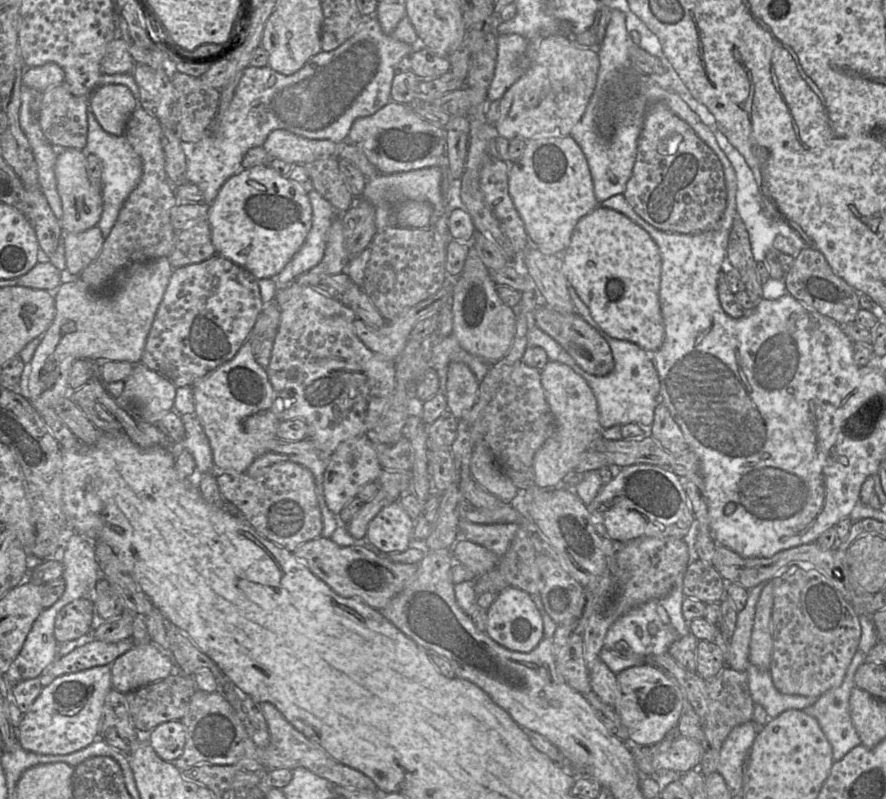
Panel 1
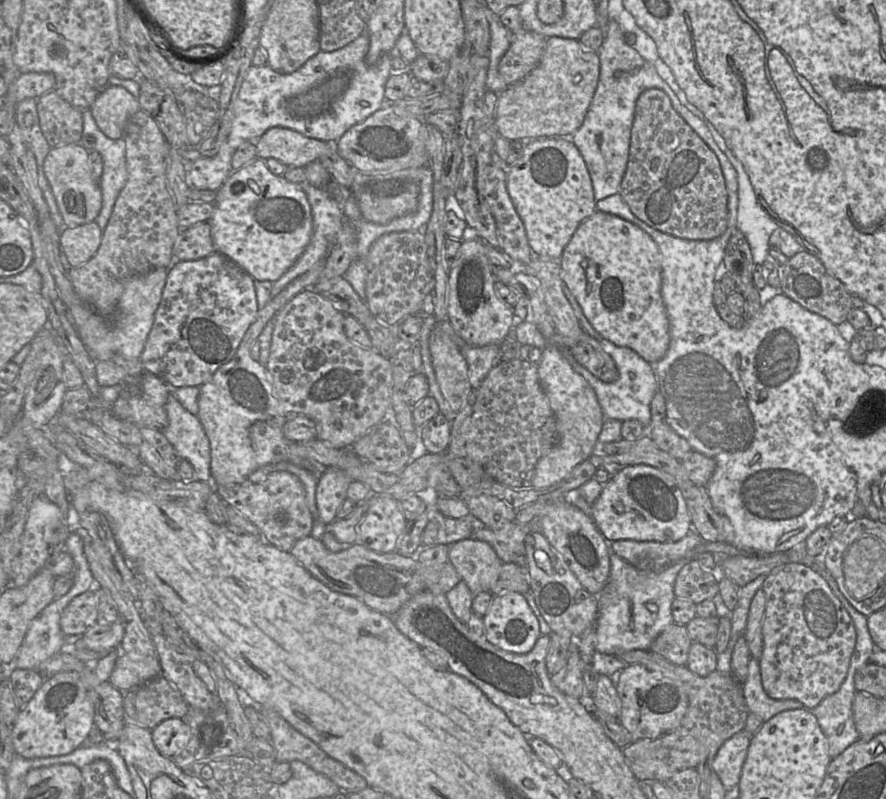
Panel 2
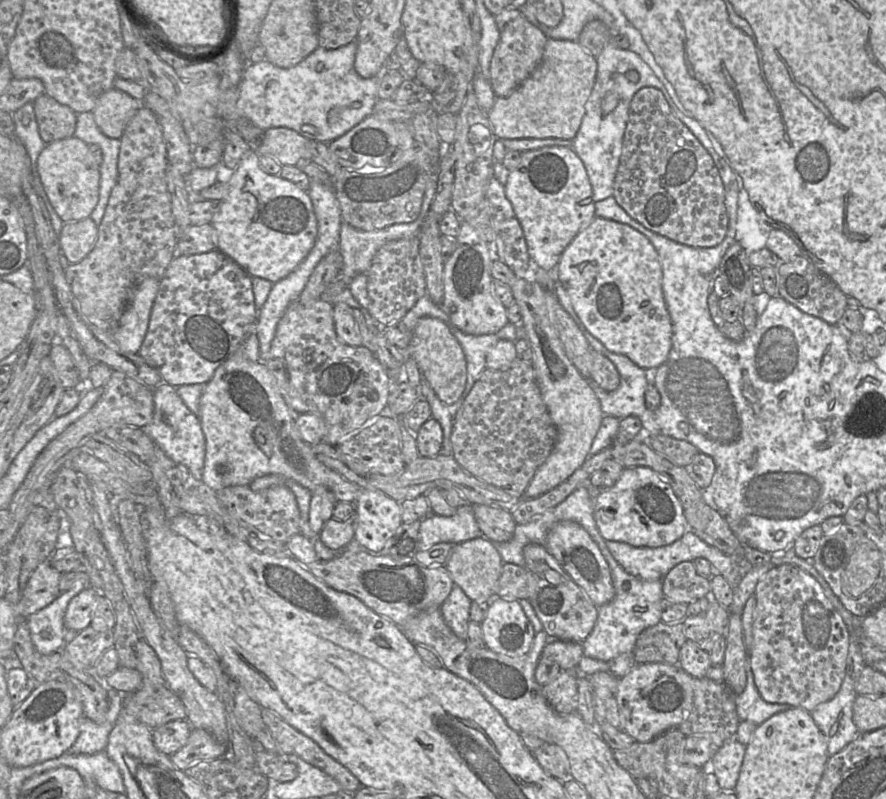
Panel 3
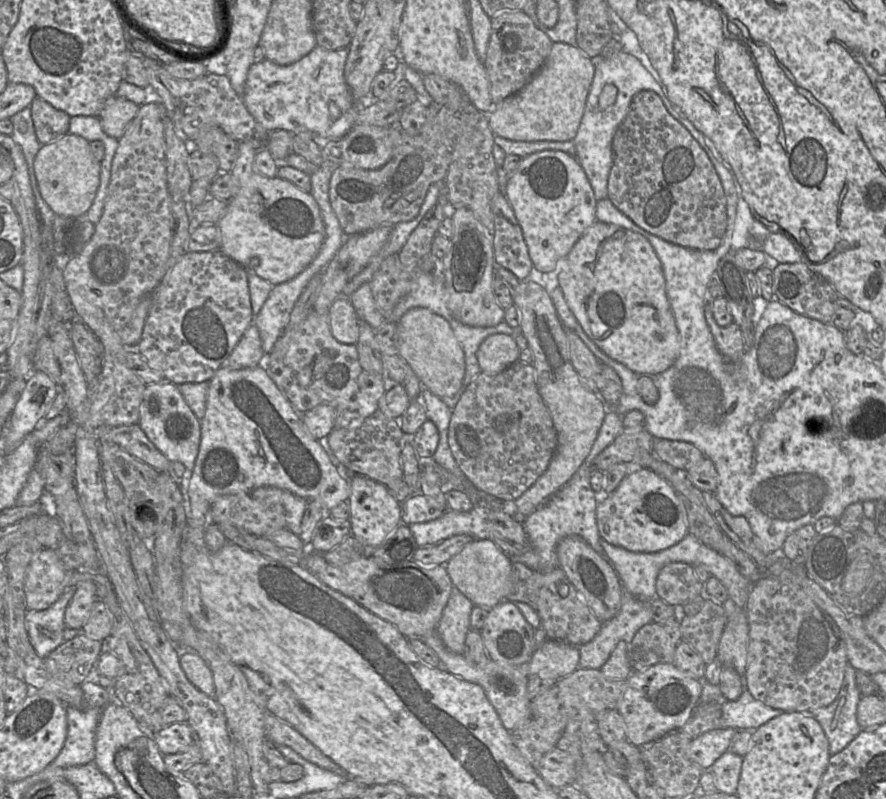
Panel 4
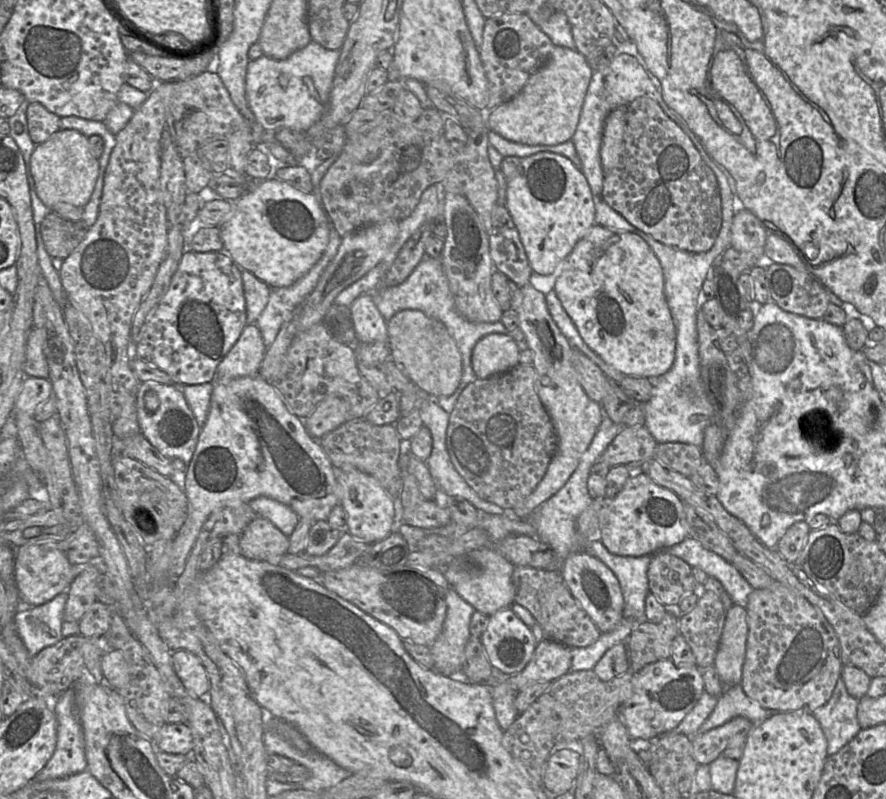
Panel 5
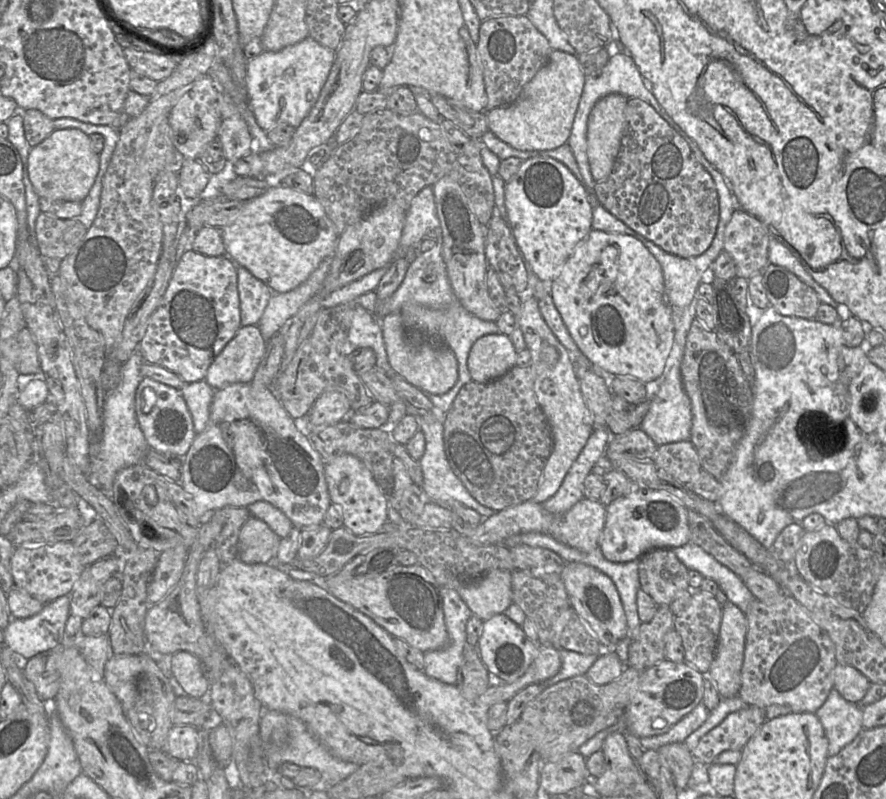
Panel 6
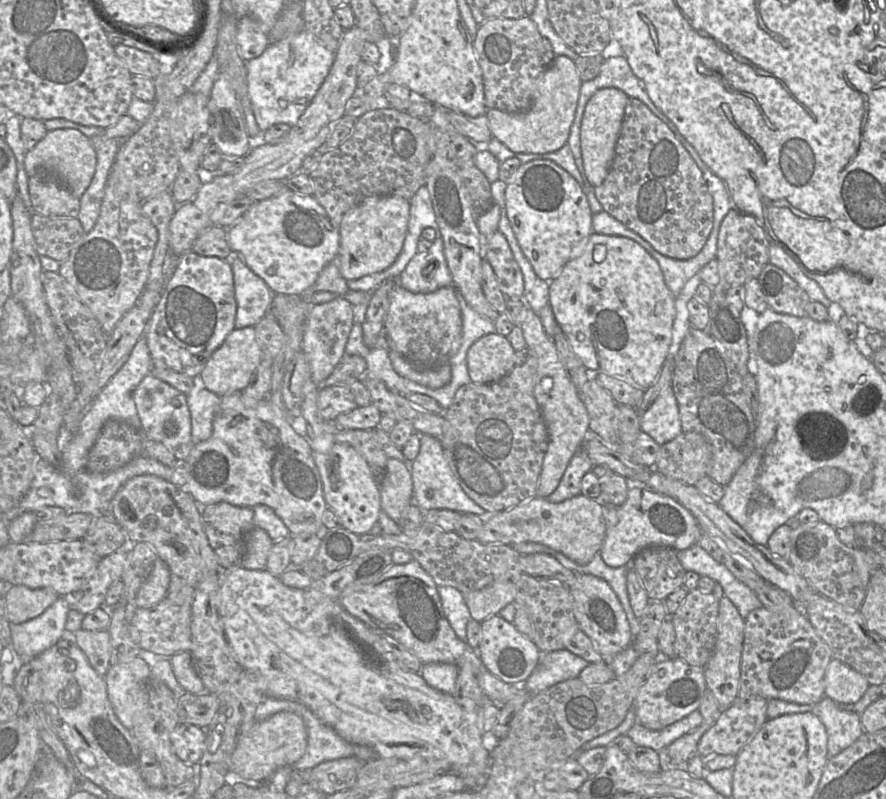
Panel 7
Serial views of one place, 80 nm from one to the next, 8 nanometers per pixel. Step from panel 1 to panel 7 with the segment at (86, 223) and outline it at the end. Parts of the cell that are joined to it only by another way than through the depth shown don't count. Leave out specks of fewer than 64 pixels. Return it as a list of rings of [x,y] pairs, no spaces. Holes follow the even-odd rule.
[[[76,129],[48,131],[24,159],[25,171],[29,176],[41,170],[52,172],[76,198],[80,199],[89,187],[96,169],[96,152],[91,139]]]

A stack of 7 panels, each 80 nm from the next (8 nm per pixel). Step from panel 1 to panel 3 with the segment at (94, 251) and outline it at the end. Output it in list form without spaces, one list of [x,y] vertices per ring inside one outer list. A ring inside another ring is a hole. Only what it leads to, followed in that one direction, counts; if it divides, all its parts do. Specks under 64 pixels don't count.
[[[91,218],[64,223],[59,233],[61,253],[70,264],[83,260],[94,248],[98,227]]]

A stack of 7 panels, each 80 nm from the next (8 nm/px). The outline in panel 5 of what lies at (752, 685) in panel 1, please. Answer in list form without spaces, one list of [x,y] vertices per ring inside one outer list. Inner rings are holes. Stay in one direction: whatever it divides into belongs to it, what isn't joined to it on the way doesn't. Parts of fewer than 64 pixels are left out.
[[[741,684],[724,687],[714,710],[695,735],[719,727],[735,717],[745,717],[754,724],[758,724],[769,717],[770,714],[770,711],[745,694]]]

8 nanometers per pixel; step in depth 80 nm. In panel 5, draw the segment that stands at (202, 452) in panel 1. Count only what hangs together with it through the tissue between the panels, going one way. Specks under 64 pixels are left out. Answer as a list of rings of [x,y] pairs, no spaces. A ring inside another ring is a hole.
[[[152,380],[139,382],[136,390],[135,411],[140,433],[152,446],[170,459],[179,458],[186,465],[190,463],[201,427],[176,385]],[[149,390],[156,392],[159,398],[159,406],[153,412],[147,412],[144,406],[144,396]]]

